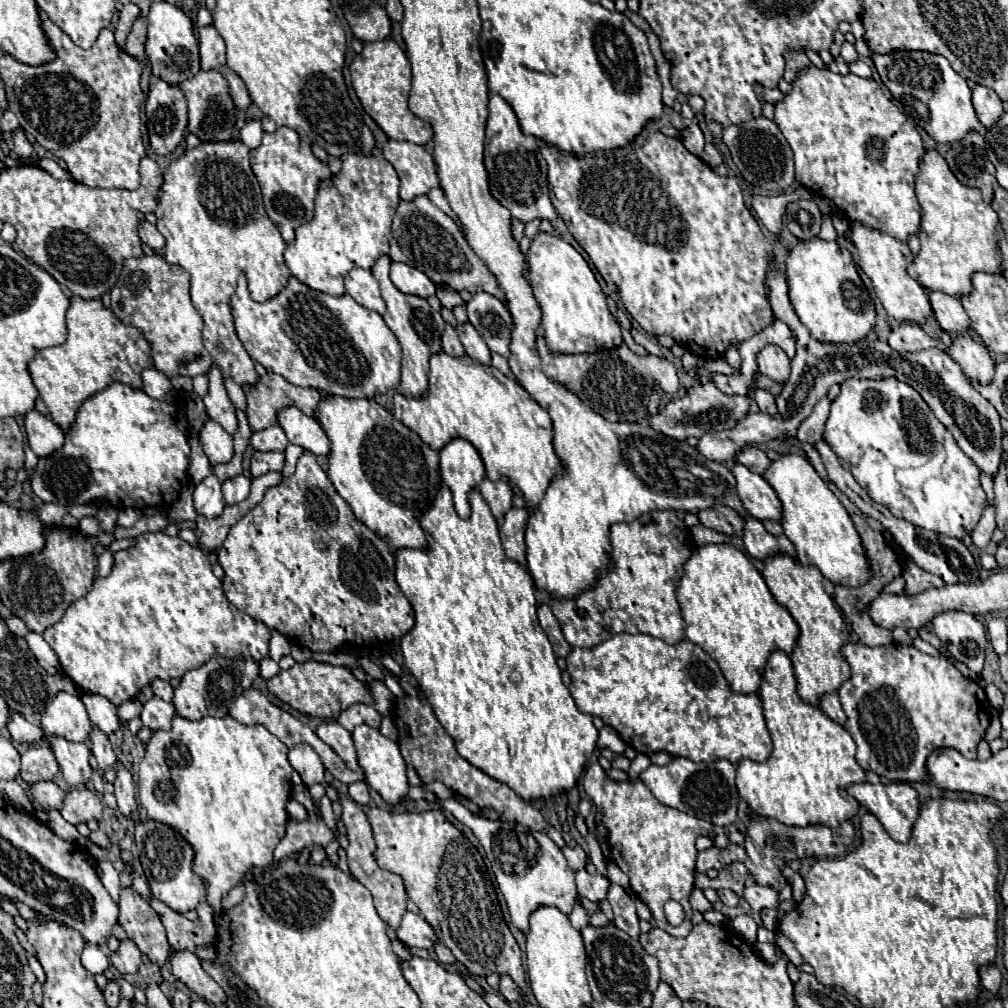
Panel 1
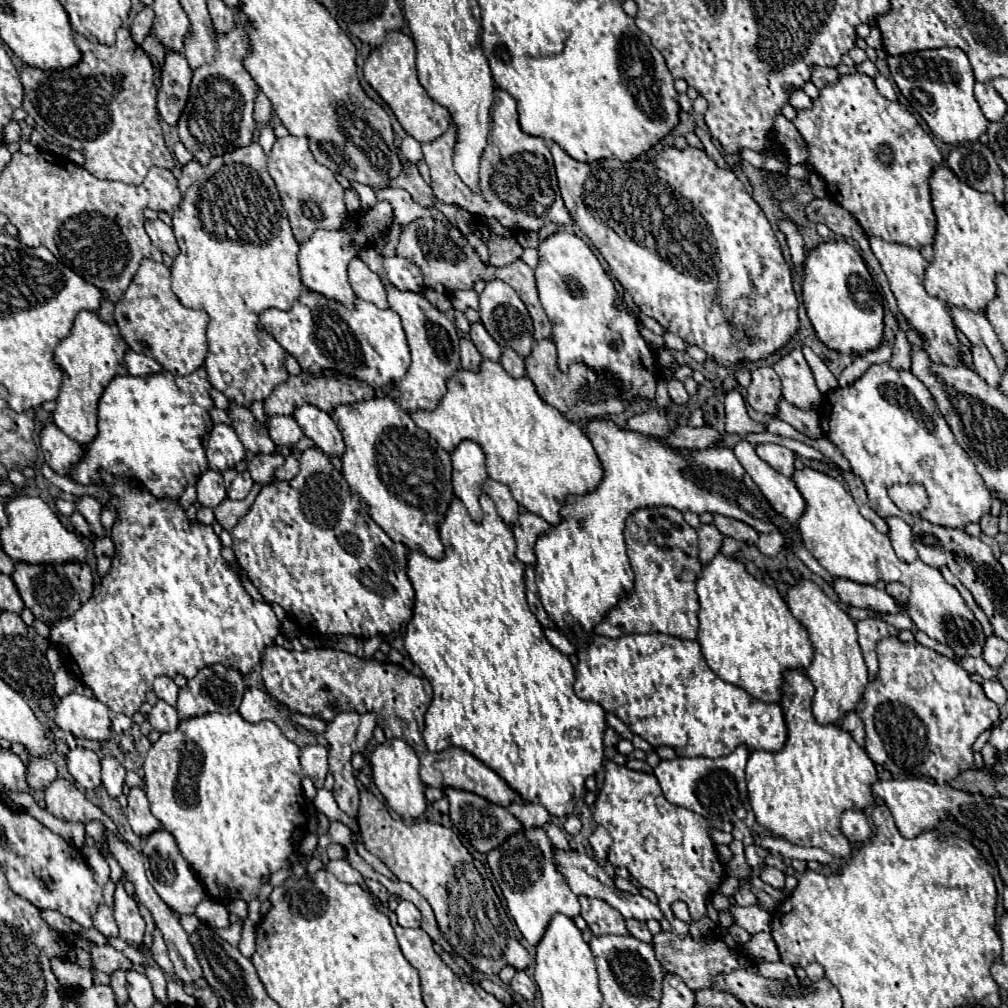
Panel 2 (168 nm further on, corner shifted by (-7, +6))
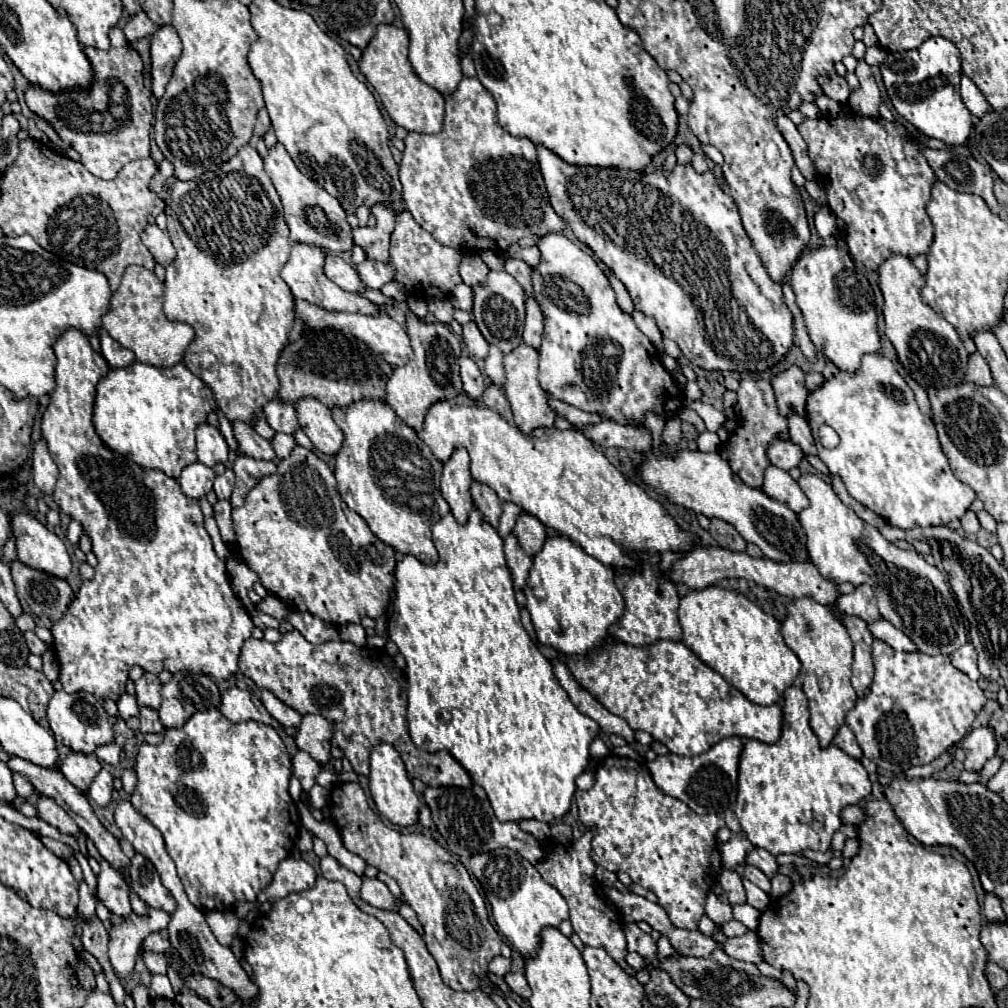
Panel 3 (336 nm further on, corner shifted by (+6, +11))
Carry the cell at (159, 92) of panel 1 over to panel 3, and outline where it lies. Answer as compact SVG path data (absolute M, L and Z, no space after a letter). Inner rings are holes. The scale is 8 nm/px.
M162 25L152 37L152 93L154 97L164 95L164 87L172 75L174 63L182 53L182 43L178 33L170 25Z

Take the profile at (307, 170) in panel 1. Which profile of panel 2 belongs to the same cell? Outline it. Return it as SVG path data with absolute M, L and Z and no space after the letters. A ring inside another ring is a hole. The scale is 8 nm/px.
M283 136L277 138L273 150L267 154L269 174L279 190L281 204L289 216L291 230L297 242L305 242L317 228L335 230L345 220L345 202L343 202L343 186L335 180L333 172L319 164L309 150L307 136Z

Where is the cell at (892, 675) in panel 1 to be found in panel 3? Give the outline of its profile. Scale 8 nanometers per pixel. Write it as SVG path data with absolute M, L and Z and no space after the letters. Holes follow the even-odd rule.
M874 641L874 681L870 693L848 711L846 725L854 731L864 755L880 769L894 775L914 765L928 765L956 745L970 729L986 697L978 683L958 671L946 655L924 655L920 651L894 651L888 643Z

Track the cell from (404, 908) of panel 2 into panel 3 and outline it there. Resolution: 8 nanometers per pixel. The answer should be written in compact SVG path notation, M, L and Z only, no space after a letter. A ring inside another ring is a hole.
M362 877L362 889L360 889L360 899L372 907L378 909L388 909L388 911L398 911L398 901L394 895L388 891L386 883L382 883L378 877Z

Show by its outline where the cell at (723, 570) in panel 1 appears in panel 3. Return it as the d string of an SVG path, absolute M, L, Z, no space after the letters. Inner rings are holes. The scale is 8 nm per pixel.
M706 587L702 591L690 591L680 599L678 621L684 631L682 643L694 651L708 667L720 673L732 687L742 691L756 705L774 705L782 699L784 691L794 685L800 673L798 657L788 649L780 635L780 625L772 615L766 615L756 603L748 601L744 595L734 591L722 591L718 587Z

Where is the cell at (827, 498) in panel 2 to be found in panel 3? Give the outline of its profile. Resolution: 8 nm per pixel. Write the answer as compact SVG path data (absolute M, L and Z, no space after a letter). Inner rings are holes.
M802 475L798 485L810 499L808 509L798 515L808 537L810 561L824 579L832 583L852 583L854 587L862 583L874 587L882 619L908 635L918 651L926 655L950 655L966 643L964 619L950 593L946 575L938 567L926 563L916 551L904 551L886 541L876 527L858 519L858 515L836 497L832 485L818 475Z

